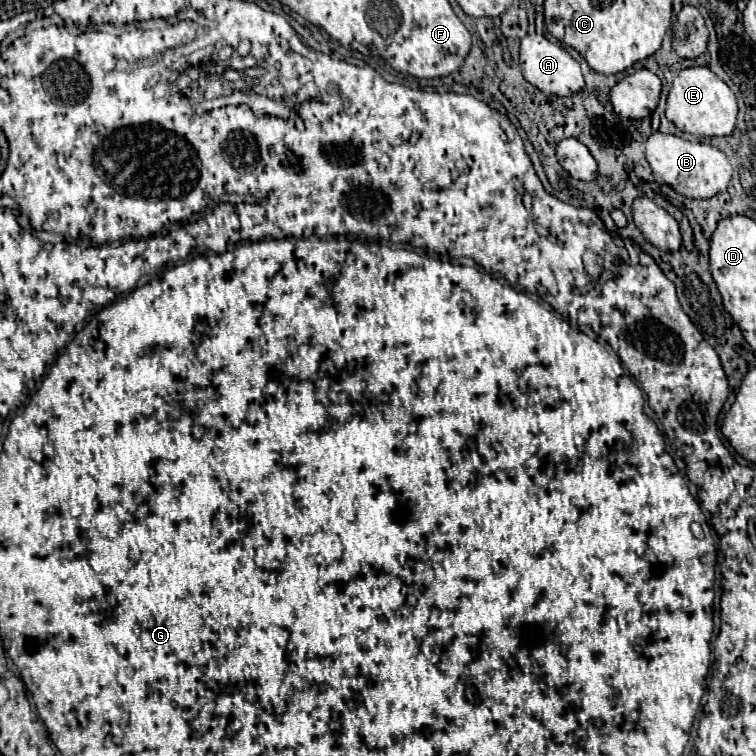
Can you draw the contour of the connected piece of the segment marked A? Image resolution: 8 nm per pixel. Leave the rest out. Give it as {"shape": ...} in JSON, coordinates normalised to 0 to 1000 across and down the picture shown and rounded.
{"shape":[[[696,45],[688,58],[688,90],[693,103],[720,124],[757,127],[772,116],[767,85],[741,61],[722,53],[717,45]]]}

